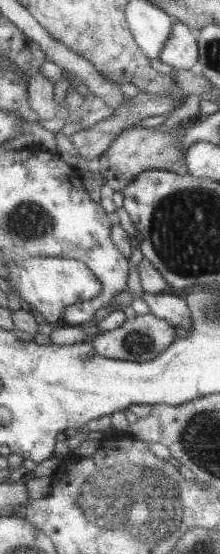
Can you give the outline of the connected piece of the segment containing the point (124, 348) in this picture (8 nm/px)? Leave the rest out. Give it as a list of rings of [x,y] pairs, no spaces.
[[[148,311],[143,315],[137,314],[131,320],[125,319],[117,328],[97,333],[90,342],[93,345],[93,351],[101,357],[141,363],[161,354],[175,340],[175,337],[172,325]]]

